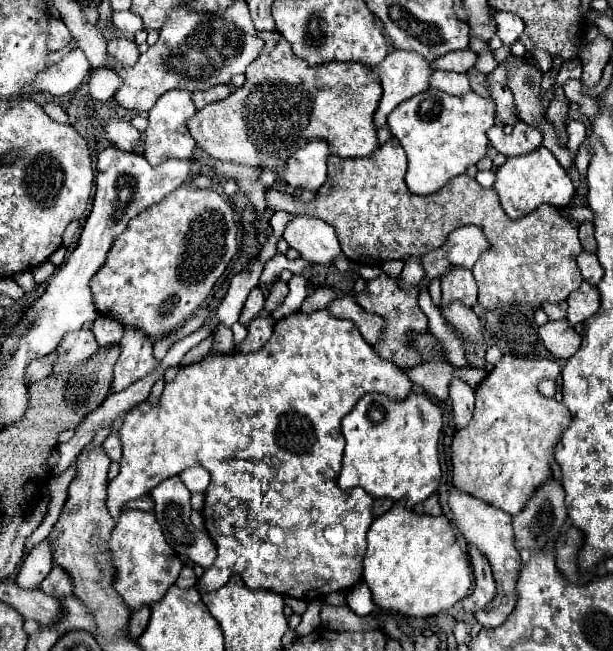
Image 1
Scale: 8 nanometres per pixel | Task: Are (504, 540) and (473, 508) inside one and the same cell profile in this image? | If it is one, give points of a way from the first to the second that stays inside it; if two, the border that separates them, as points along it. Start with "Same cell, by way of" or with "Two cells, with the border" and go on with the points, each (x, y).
Same cell, by way of (490, 523)

